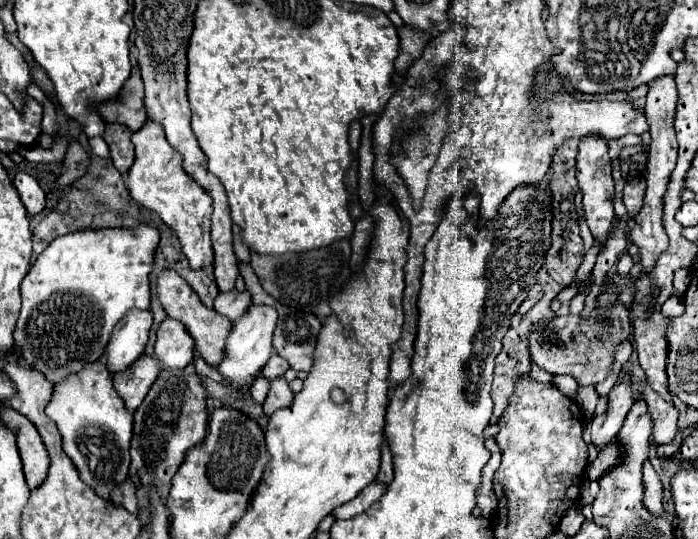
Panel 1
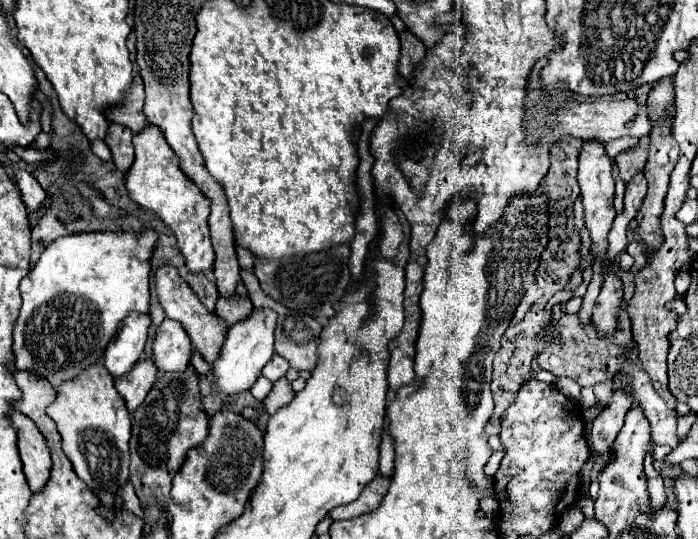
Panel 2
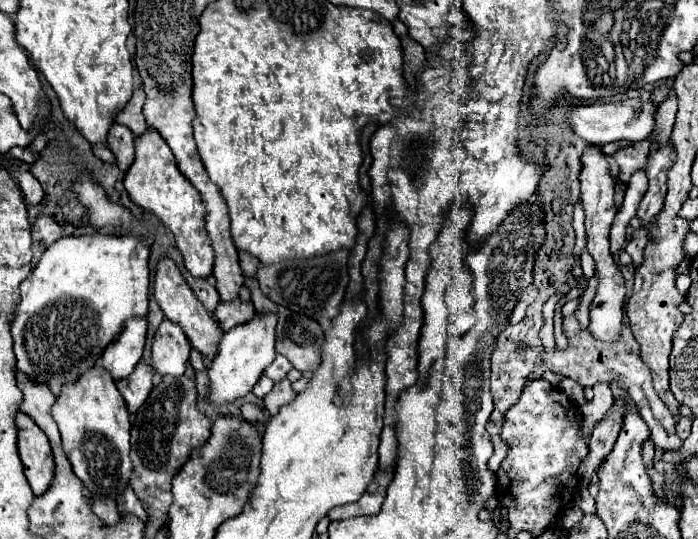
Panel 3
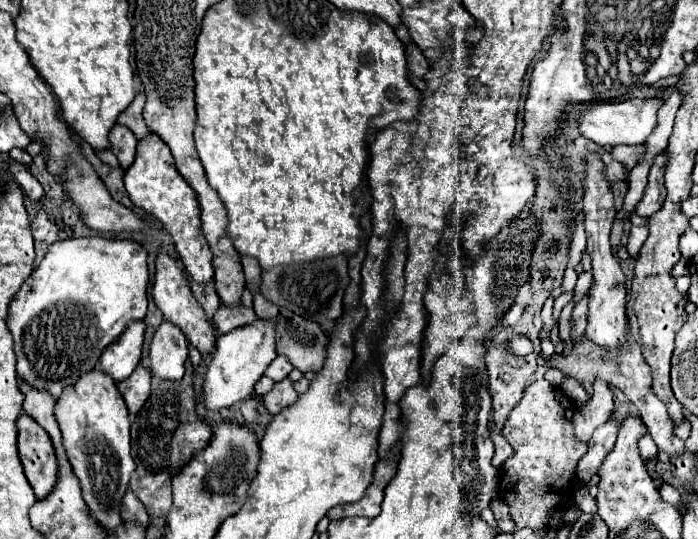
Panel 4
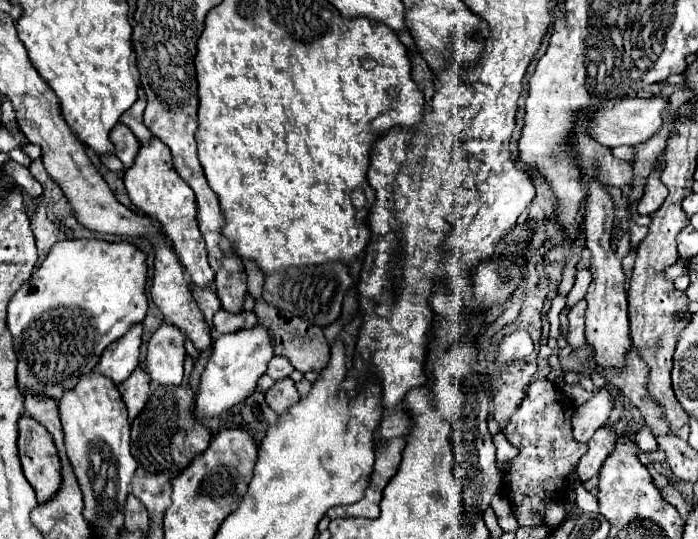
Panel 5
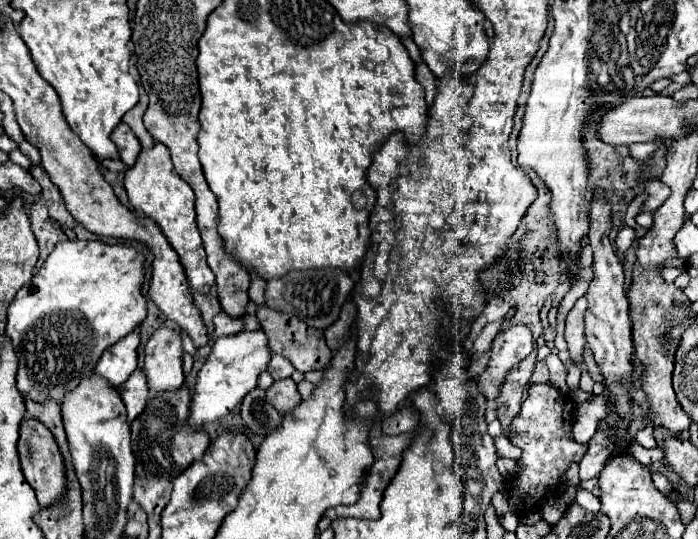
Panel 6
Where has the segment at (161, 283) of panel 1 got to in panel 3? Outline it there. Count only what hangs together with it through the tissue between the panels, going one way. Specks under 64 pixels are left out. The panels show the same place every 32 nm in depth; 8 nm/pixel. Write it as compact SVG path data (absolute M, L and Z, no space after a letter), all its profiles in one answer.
M164 258L160 260L158 268L156 268L156 280L154 280L154 296L162 308L162 312L166 314L168 320L174 320L182 326L182 330L186 332L188 340L192 342L192 346L208 360L212 360L218 352L218 340L222 340L224 332L222 328L218 328L218 322L206 312L206 308L202 308L200 300L194 296L194 292L190 292L190 286L186 284L186 280L182 278L178 266L174 266L172 260Z

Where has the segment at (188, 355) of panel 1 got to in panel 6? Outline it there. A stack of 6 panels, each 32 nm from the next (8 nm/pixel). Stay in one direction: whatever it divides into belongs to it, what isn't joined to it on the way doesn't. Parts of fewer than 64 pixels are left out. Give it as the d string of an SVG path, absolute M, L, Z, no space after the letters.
M162 326L158 328L144 350L144 374L148 378L150 390L170 390L180 388L184 382L182 372L182 338L180 332Z

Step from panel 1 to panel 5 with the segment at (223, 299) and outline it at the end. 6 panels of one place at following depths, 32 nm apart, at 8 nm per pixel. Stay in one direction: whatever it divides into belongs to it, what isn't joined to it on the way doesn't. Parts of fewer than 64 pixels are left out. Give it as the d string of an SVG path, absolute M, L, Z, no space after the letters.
M218 310L214 314L214 332L216 336L220 334L230 334L236 332L240 328L252 328L258 322L254 312L242 310L242 312L226 312L226 310Z

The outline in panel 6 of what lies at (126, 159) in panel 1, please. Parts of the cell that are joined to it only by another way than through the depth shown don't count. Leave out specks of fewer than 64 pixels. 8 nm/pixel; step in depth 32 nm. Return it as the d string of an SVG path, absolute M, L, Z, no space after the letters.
M120 122L118 128L114 128L114 132L112 132L110 138L114 140L114 144L116 144L118 150L120 150L120 160L122 160L126 166L132 166L132 164L136 162L136 158L138 158L138 154L140 154L142 148L140 148L140 142L138 142L138 138L134 136L134 132L128 128L128 124Z

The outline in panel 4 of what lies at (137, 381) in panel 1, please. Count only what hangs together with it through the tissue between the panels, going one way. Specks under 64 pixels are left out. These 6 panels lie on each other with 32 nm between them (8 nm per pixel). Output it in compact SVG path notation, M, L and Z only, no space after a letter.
M138 364L136 370L132 372L132 376L128 376L126 380L116 384L120 394L126 400L130 414L136 414L142 408L142 404L146 402L146 398L150 396L150 380L152 380L150 370L142 364Z

